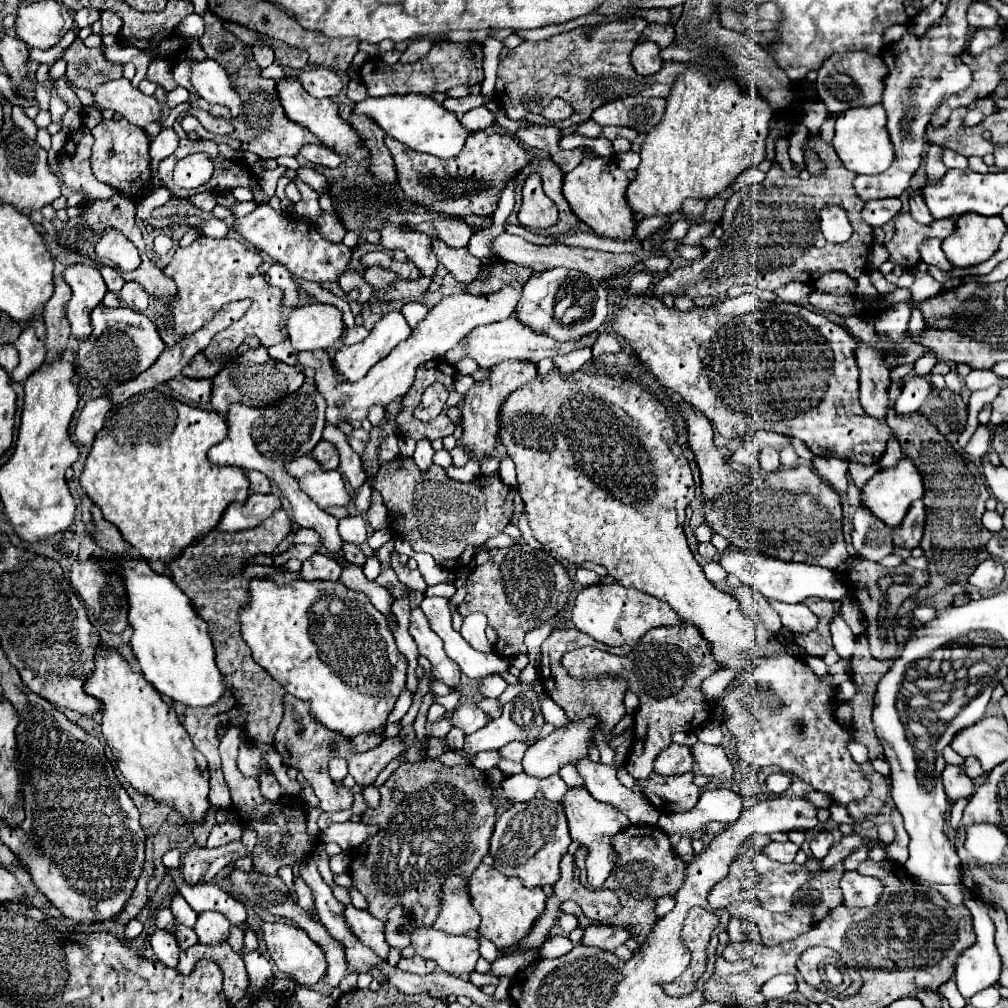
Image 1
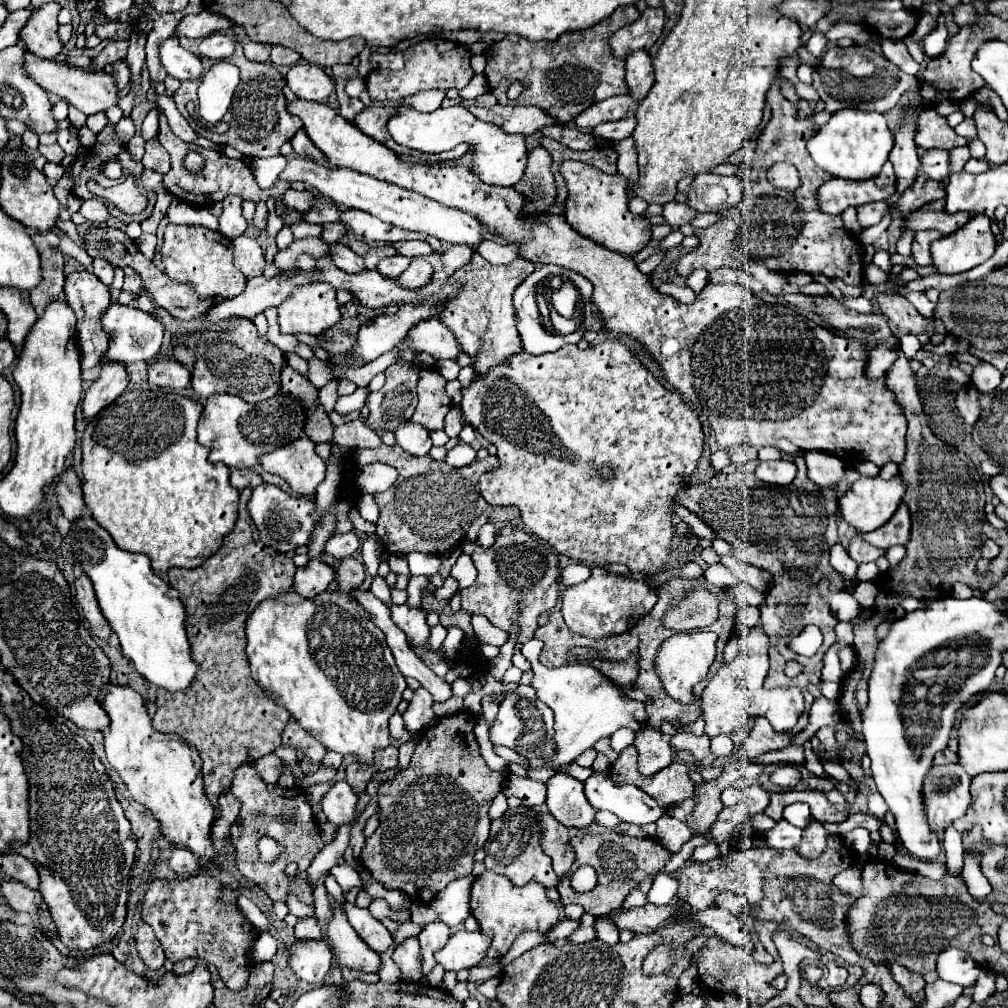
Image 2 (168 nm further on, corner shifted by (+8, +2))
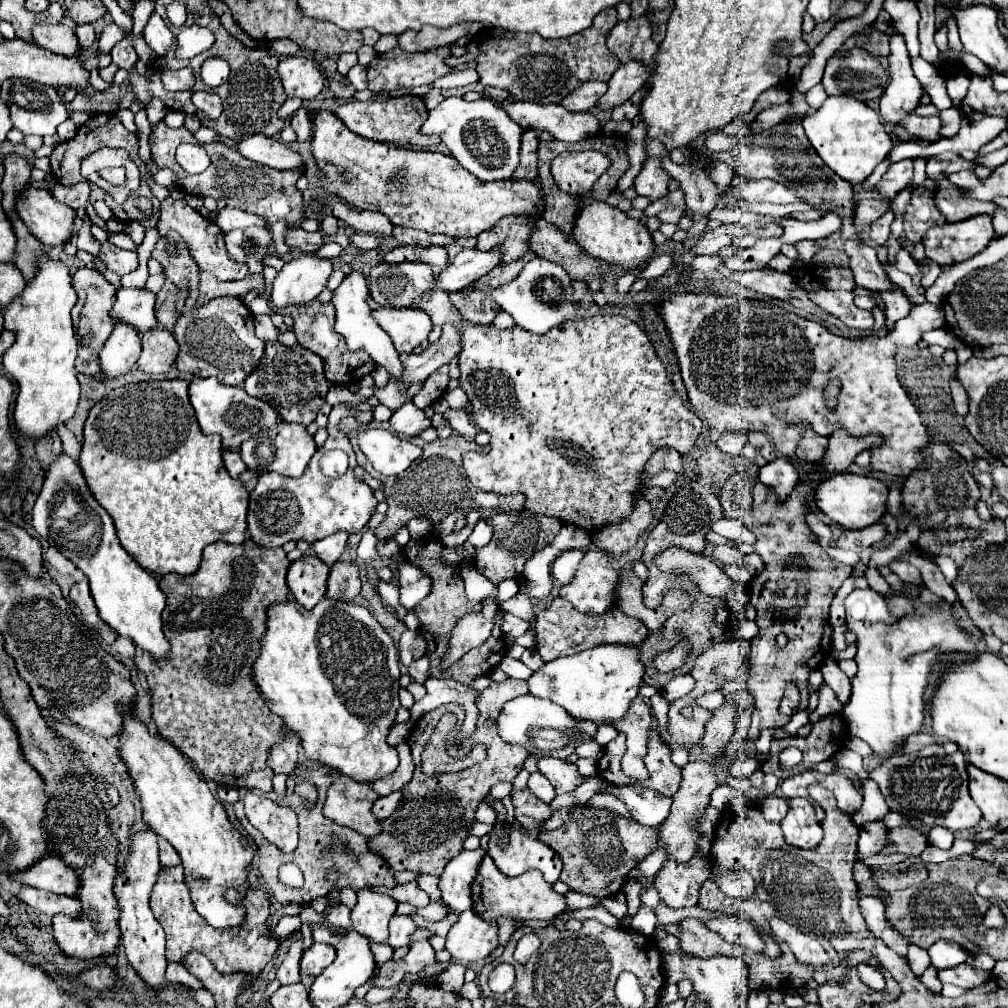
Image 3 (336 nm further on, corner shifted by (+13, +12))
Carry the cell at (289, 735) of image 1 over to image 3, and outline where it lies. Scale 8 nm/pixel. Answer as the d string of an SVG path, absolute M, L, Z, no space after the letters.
M337 775L327 791L323 815L361 835L377 835L379 819L371 813L373 799L377 799L377 795L367 783L357 783L347 775Z

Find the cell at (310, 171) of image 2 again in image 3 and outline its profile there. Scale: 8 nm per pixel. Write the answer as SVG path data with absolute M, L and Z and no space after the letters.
M253 135L249 139L243 139L237 145L239 145L237 151L245 159L267 165L271 169L277 169L277 171L293 171L293 169L303 171L305 169L305 161L297 151L293 151L291 147L279 143L271 137Z

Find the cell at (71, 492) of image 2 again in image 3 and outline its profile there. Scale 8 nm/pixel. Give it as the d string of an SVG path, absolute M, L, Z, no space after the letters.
M53 431L49 437L41 439L35 443L35 453L37 453L37 459L43 467L43 471L49 469L49 463L55 463L57 457L63 453L61 449L61 441L57 437L57 431Z

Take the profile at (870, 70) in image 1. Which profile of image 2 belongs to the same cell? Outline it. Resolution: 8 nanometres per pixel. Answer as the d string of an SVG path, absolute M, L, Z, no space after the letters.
M864 45L830 49L820 61L820 67L812 73L812 77L814 77L812 87L816 89L820 99L826 103L826 111L830 113L836 113L846 107L886 113L902 99L906 91L920 89L920 83L916 77L902 73L886 57L878 55L874 49Z

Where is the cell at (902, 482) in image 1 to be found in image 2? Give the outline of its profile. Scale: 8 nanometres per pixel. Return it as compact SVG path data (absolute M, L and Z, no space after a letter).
M860 477L856 483L850 485L850 489L838 499L838 507L840 507L840 515L842 519L852 525L856 531L860 533L868 533L874 531L878 527L882 527L898 509L902 495L906 491L906 485L900 477L894 477L890 481L884 481L880 477Z

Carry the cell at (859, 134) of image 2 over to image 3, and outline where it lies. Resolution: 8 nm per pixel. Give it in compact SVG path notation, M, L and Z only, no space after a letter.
M827 97L823 107L805 115L801 125L825 165L853 185L863 183L893 147L893 139L885 131L879 115L867 103L853 97Z

